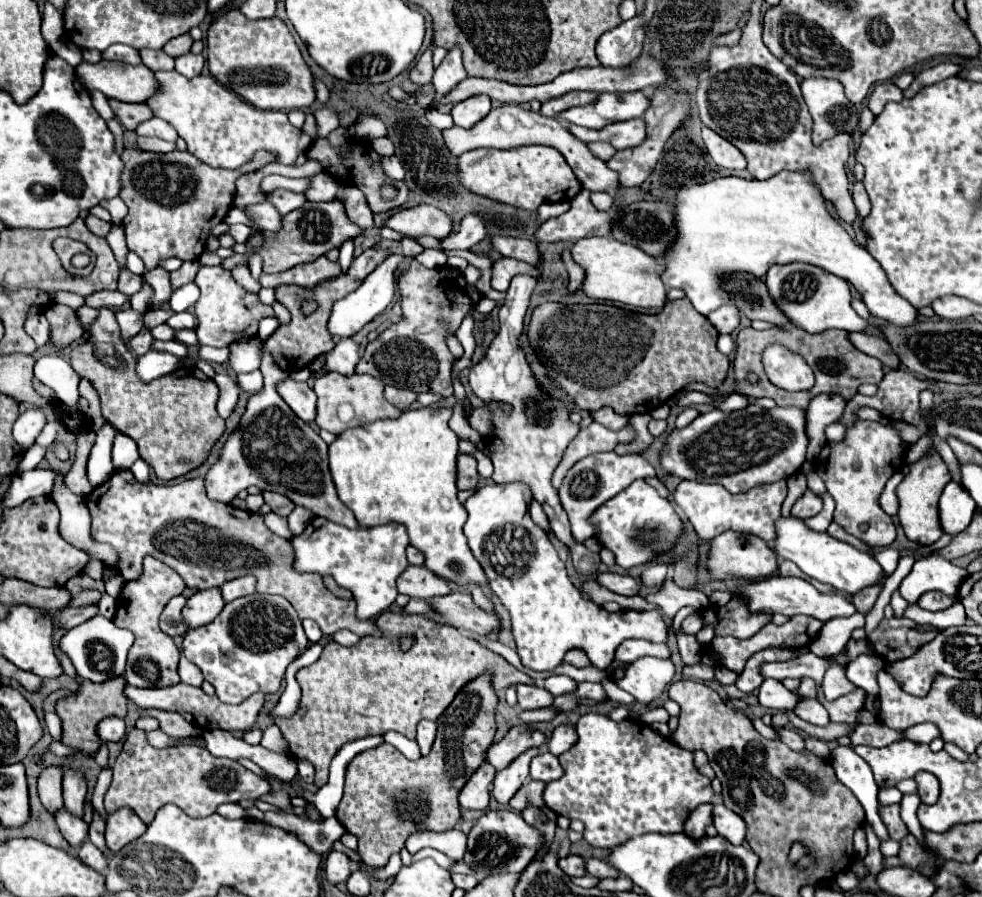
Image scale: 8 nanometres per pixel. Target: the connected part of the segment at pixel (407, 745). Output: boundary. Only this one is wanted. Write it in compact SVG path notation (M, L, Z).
M387 732L387 734L383 734L383 740L385 742L389 742L391 746L395 746L405 758L409 758L409 760L417 760L421 754L419 754L419 746L417 746L417 742L415 740L409 740L409 738L405 738L403 734L399 734L399 732Z

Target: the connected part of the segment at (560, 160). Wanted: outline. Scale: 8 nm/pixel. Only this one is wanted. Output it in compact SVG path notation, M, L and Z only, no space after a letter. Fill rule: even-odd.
M523 146L513 150L477 148L459 156L457 162L457 178L461 186L467 186L467 190L475 194L525 210L537 210L543 202L567 202L581 190L581 184L565 158L549 146Z

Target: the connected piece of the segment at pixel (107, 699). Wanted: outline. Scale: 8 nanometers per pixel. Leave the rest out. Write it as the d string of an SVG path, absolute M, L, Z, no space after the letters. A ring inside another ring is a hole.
M123 676L101 682L101 684L93 684L93 682L85 682L81 680L79 690L71 696L59 698L55 704L57 716L61 718L61 742L73 750L77 750L77 754L81 756L93 756L99 746L101 746L101 738L97 734L97 724L101 718L107 716L125 716L127 714L127 696L123 694L127 682L123 680Z

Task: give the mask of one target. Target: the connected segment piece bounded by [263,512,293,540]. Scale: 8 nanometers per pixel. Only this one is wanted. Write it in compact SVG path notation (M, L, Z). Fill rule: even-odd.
M269 512L269 514L263 514L263 520L265 520L265 526L269 530L273 530L275 534L279 534L281 538L287 538L289 540L293 536L291 530L287 528L287 518L283 518L283 516L275 514L275 512Z

